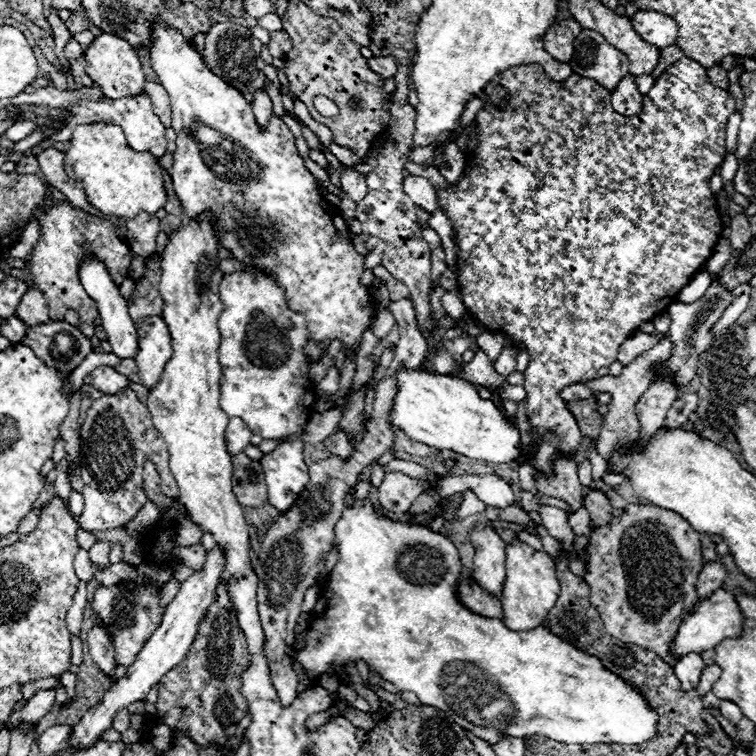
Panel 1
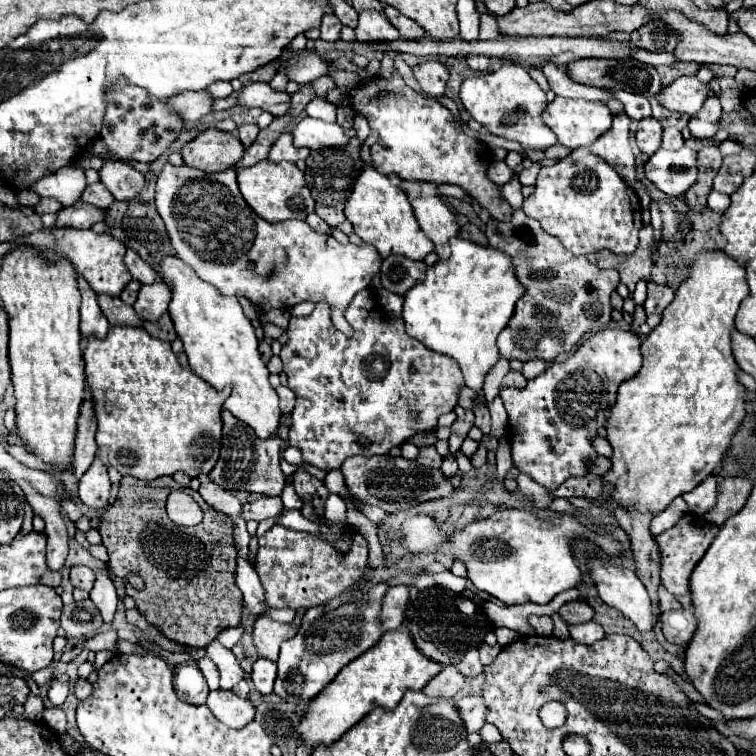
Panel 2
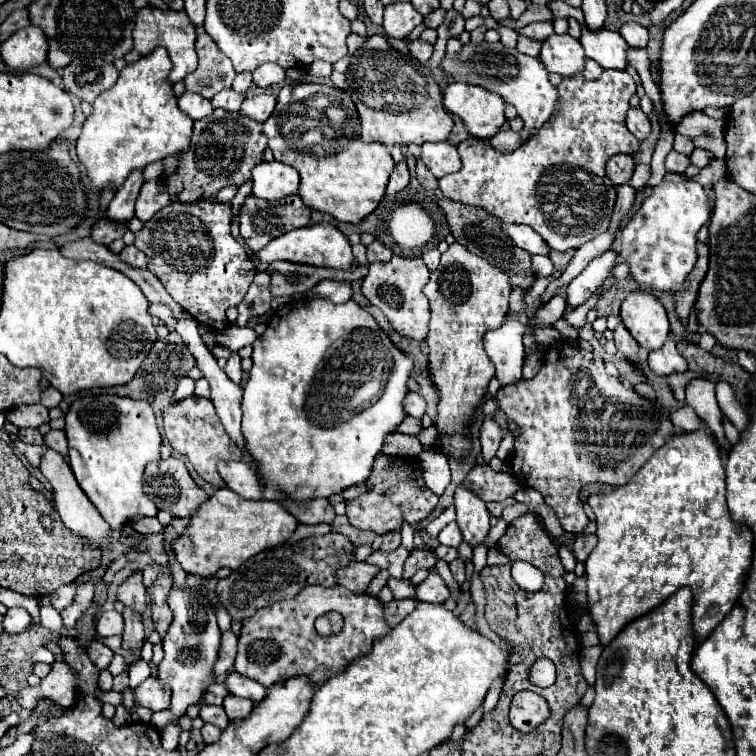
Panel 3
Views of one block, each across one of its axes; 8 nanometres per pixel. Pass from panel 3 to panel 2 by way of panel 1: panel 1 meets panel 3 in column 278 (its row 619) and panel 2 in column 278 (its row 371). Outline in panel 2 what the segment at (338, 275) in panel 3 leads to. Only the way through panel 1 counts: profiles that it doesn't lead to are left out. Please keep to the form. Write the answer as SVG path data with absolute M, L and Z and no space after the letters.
M278 386L276 388L276 394L280 398L280 412L282 414L290 414L292 408L294 408L294 402L296 402L294 392L290 388L286 388L286 386Z

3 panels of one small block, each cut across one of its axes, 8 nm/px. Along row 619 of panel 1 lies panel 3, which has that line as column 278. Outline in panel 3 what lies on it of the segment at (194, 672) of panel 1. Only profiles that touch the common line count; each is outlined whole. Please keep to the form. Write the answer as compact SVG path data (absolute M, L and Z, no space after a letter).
M288 196L280 202L246 198L240 210L240 236L252 252L294 228L310 224L310 208L298 196Z

